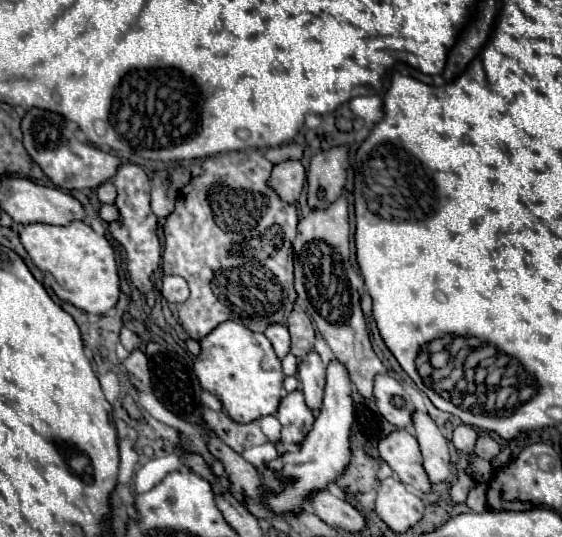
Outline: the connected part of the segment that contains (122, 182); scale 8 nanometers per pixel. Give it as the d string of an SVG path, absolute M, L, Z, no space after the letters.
M124 163L124 165L118 167L118 173L114 175L112 183L118 189L116 207L120 209L120 221L110 223L110 231L112 231L114 239L118 239L124 247L124 251L126 251L128 273L132 277L132 283L136 285L138 291L142 291L148 297L148 303L154 305L154 285L152 285L150 277L160 267L162 247L160 247L160 241L158 241L158 235L156 235L158 219L150 209L150 179L140 165Z

